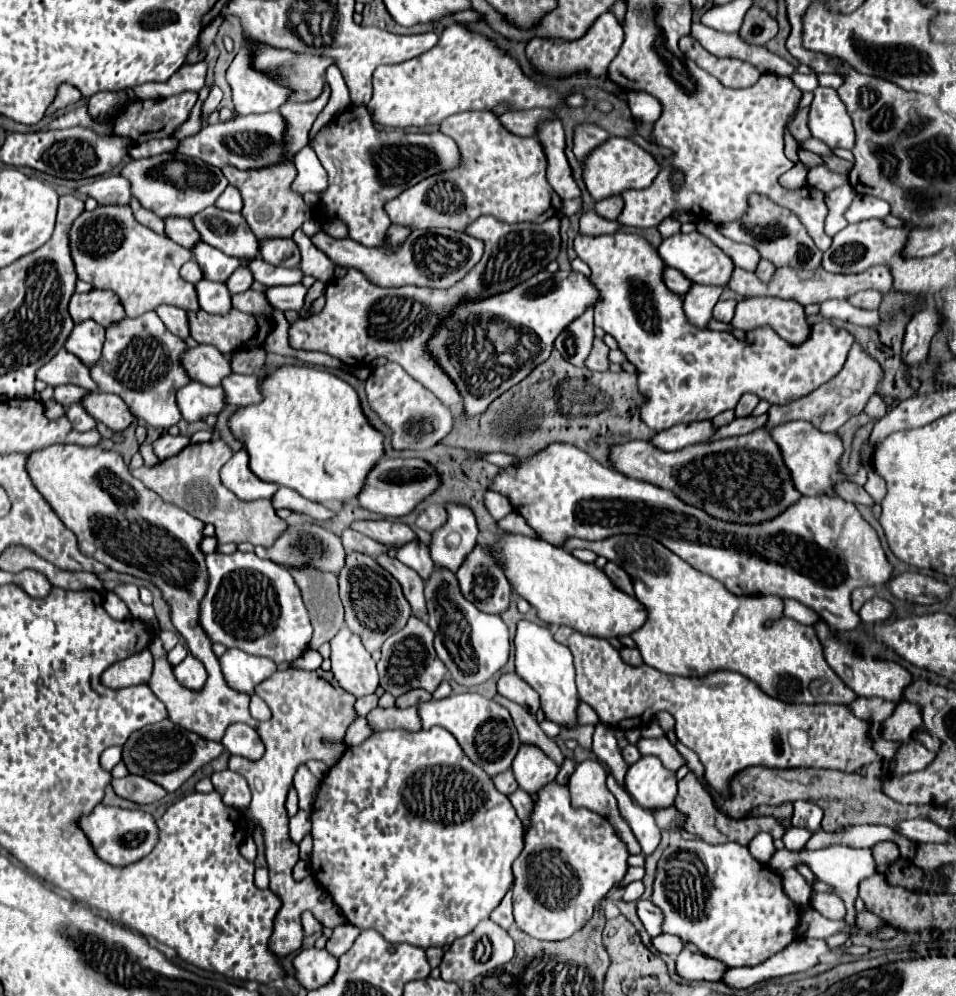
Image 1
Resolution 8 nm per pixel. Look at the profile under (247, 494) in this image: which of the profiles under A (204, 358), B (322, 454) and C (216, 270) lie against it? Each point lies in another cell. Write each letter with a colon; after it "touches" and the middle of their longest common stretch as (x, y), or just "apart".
A: apart
B: touches (253, 472)
C: apart

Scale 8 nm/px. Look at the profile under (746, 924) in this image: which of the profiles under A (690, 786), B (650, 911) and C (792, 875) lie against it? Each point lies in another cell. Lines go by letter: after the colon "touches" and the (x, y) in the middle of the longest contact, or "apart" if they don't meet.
A: touches (723, 843)
B: touches (661, 914)
C: touches (787, 894)

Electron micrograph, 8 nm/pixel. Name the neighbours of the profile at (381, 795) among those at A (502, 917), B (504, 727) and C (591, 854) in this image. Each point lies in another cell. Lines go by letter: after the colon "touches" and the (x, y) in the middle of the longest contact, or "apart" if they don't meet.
A: touches (498, 904)
B: touches (460, 747)
C: touches (518, 856)

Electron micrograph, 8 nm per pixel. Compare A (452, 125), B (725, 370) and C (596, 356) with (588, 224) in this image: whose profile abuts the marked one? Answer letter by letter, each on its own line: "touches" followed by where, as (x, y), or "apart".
A: apart
B: touches (598, 235)
C: apart

